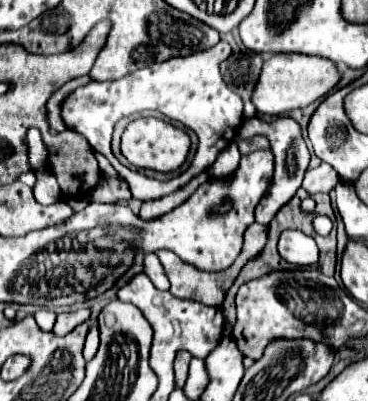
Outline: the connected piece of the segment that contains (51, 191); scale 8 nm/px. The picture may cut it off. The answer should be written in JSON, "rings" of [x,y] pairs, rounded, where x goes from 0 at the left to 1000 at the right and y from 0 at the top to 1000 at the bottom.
{"rings":[[[98,426],[98,461],[92,461],[92,491],[114,511],[152,506],[163,496],[163,466],[152,456],[152,441],[136,426]]]}

